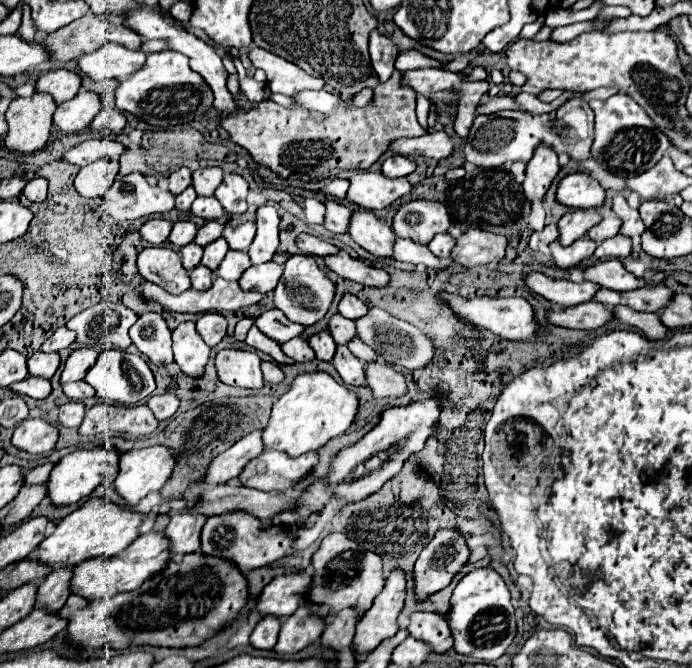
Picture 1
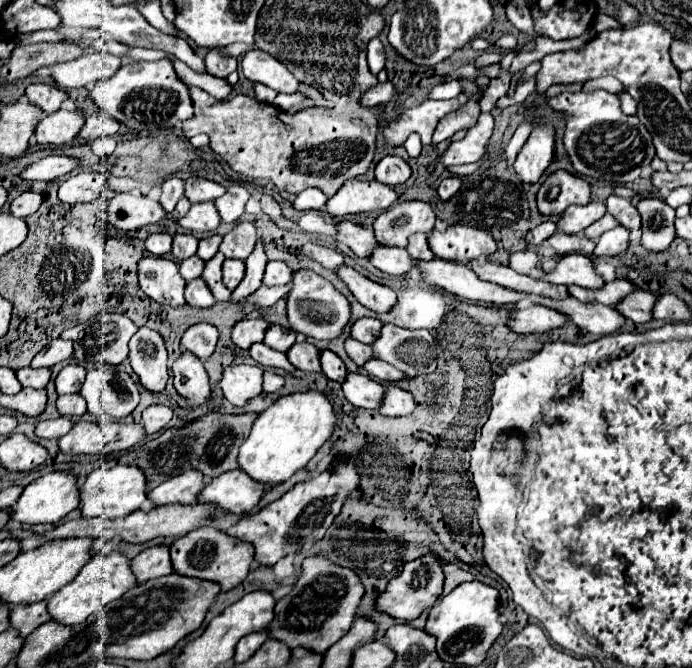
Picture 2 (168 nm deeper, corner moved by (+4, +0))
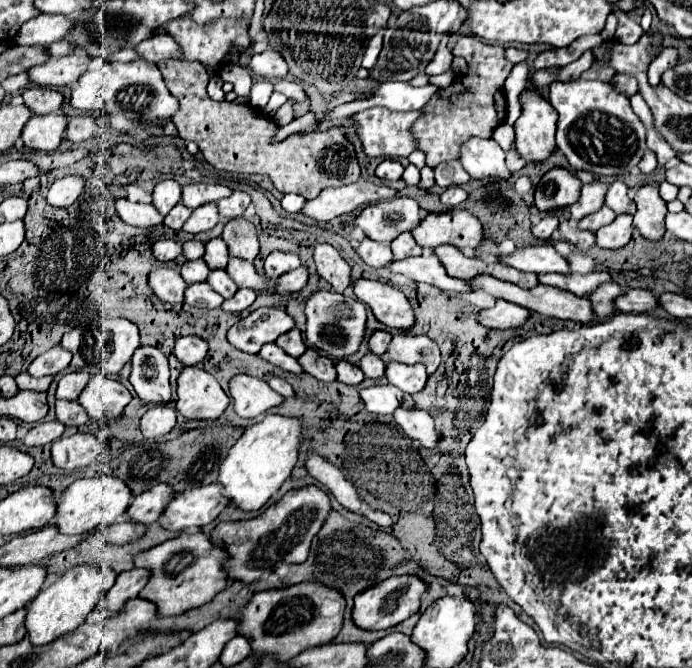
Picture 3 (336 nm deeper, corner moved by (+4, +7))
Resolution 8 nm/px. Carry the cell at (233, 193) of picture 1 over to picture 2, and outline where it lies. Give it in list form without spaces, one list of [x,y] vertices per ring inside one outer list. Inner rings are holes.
[[[232,184],[224,196],[216,198],[214,204],[218,208],[218,214],[224,222],[236,222],[242,212],[244,212],[244,204],[250,198],[248,190],[242,184]]]

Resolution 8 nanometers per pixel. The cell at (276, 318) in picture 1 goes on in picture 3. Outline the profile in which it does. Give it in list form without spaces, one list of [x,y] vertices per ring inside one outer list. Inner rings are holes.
[[[292,329],[292,331],[288,331],[288,333],[284,333],[278,341],[276,341],[276,345],[280,347],[280,349],[284,349],[290,357],[294,357],[294,359],[298,359],[304,351],[306,351],[306,343],[302,341],[302,333],[300,333],[300,329]]]

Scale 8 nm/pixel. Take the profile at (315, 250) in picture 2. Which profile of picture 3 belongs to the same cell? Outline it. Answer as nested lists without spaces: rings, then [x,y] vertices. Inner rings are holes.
[[[316,245],[314,263],[318,275],[326,279],[336,293],[344,293],[344,289],[352,285],[350,265],[342,259],[342,255],[332,245]]]

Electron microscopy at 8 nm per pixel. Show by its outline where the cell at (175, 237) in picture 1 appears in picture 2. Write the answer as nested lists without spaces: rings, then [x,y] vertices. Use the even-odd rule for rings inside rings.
[[[176,234],[172,240],[172,256],[178,260],[194,256],[196,248],[198,248],[198,238],[194,238],[192,234]]]

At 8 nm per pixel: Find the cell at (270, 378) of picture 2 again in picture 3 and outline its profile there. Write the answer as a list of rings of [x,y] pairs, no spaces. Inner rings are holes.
[[[272,377],[272,379],[268,381],[268,385],[270,385],[276,393],[280,393],[282,397],[294,397],[294,389],[292,389],[290,383],[284,381],[282,377]]]

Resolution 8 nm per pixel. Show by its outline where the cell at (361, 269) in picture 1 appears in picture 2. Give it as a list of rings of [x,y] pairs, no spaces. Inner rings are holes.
[[[342,264],[340,268],[336,268],[336,274],[348,284],[348,288],[358,298],[358,302],[368,306],[370,310],[386,312],[396,304],[396,292],[392,288],[378,284],[378,282],[372,282],[370,278],[356,272],[354,268]]]

